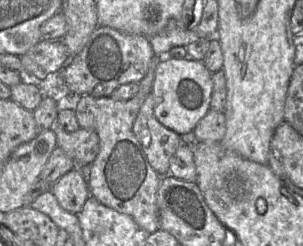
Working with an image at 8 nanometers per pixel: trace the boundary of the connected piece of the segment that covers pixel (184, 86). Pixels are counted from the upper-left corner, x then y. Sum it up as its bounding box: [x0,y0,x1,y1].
[151,59,212,135]

